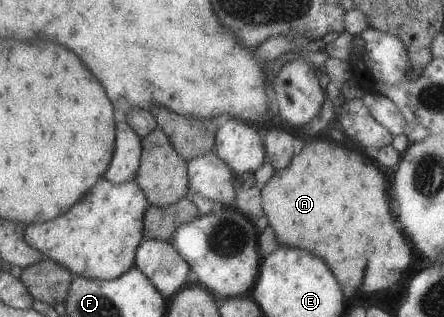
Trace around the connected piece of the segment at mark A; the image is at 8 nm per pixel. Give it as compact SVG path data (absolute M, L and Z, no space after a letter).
M318 139L301 144L289 166L277 169L262 187L262 207L269 226L273 228L279 245L303 248L323 258L342 288L357 288L365 294L391 290L393 284L401 282L403 272L413 262L413 246L395 224L389 208L385 176L367 156L345 148L340 142Z

